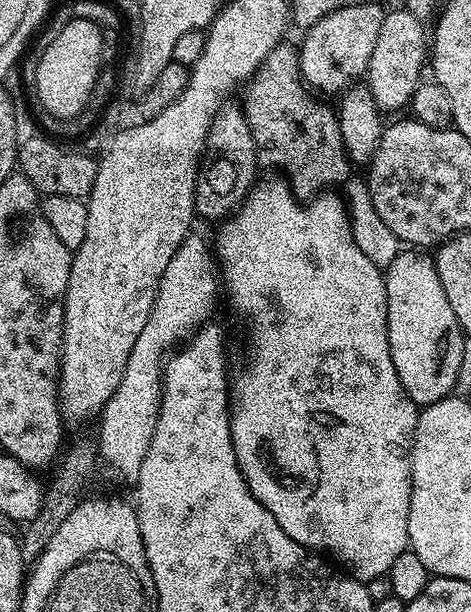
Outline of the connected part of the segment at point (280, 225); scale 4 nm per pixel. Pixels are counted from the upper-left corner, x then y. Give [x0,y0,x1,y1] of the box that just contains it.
[215,178,419,582]

